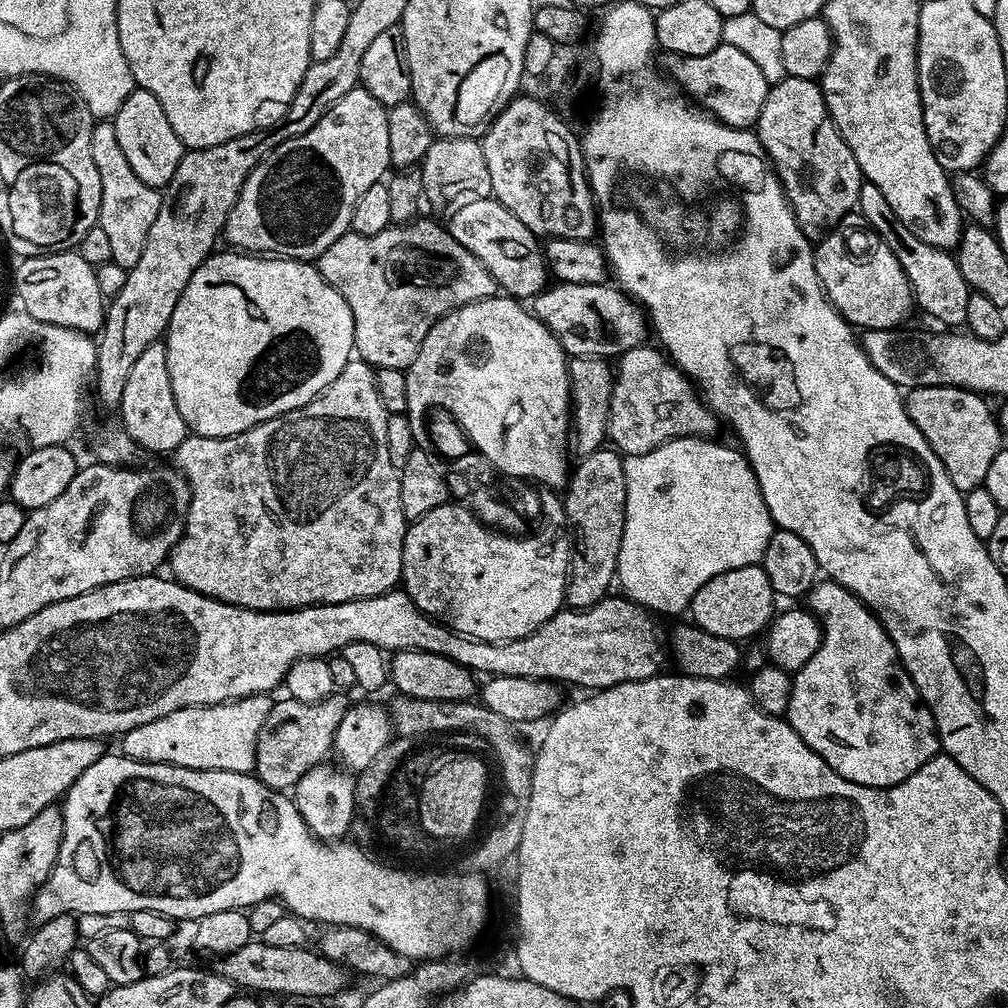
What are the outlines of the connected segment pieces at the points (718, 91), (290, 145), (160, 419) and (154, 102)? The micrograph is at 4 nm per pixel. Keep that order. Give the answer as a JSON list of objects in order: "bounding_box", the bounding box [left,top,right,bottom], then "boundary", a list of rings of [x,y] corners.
[{"bounding_box":[667,42,770,129],"boundary":[[[722,42],[714,50],[710,50],[710,54],[669,55],[667,59],[667,75],[689,97],[699,101],[717,120],[729,124],[731,128],[747,129],[751,129],[759,120],[770,85],[766,78],[762,78],[762,70],[758,70],[758,66],[754,66],[754,61],[746,58],[742,50],[734,50],[734,46]]]},{"bounding_box":[223,86,391,262],"boundary":[[[357,86],[346,94],[342,94],[342,98],[338,98],[338,102],[334,102],[328,113],[317,124],[310,126],[310,130],[306,130],[306,134],[298,134],[294,138],[274,146],[274,150],[267,152],[258,162],[258,166],[254,166],[254,170],[250,170],[250,174],[224,223],[223,239],[225,241],[228,239],[232,243],[229,245],[233,249],[243,250],[248,254],[271,254],[276,258],[303,260],[305,262],[315,261],[316,257],[321,256],[326,250],[326,246],[338,242],[338,238],[342,238],[350,231],[354,206],[358,206],[358,198],[362,198],[362,194],[366,194],[366,190],[370,190],[370,186],[381,183],[389,171],[391,158],[389,131],[387,130],[388,111],[389,109],[385,108],[382,102],[378,102],[378,98],[374,98],[374,94],[367,92],[363,86]]]},{"bounding_box":[118,343,190,453],"boundary":[[[163,343],[150,344],[138,354],[134,368],[126,378],[118,409],[119,423],[130,434],[137,449],[148,452],[175,453],[176,447],[190,435],[190,429],[174,402],[174,390],[170,386],[170,374],[166,366]]]},{"bounding_box":[114,87,186,190],"boundary":[[[133,87],[132,92],[122,102],[114,117],[118,146],[122,154],[126,154],[126,162],[130,162],[130,170],[146,182],[146,186],[160,190],[168,185],[178,162],[184,157],[186,151],[184,143],[174,134],[174,126],[166,118],[166,110],[162,110],[162,102],[154,98],[144,88]]]}]

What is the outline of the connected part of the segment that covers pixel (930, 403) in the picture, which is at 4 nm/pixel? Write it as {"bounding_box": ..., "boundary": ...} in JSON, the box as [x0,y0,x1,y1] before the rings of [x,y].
{"bounding_box":[906,384,1002,483],"boundary":[[[931,384],[928,388],[913,388],[907,393],[906,407],[910,418],[914,422],[914,426],[918,426],[918,430],[942,430],[940,436],[936,440],[934,446],[940,446],[942,457],[946,456],[946,444],[944,444],[944,432],[962,432],[962,434],[970,434],[970,436],[962,436],[962,438],[970,438],[964,442],[972,442],[972,448],[962,448],[962,460],[954,460],[954,468],[952,470],[962,470],[962,472],[954,472],[958,478],[966,478],[968,482],[979,480],[983,483],[993,462],[995,455],[1002,449],[1002,433],[997,417],[994,412],[988,409],[989,401],[985,399],[979,392],[967,392],[964,388],[954,388],[943,384]]]}

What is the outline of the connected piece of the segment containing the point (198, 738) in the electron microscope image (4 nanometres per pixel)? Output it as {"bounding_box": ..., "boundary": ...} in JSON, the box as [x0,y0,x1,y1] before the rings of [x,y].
{"bounding_box":[118,694,273,773],"boundary":[[[261,694],[229,700],[226,704],[174,710],[174,714],[166,714],[166,718],[154,718],[154,722],[146,722],[146,726],[134,726],[134,730],[123,733],[118,740],[119,751],[131,760],[151,764],[251,773],[256,767],[258,730],[262,730],[262,722],[266,722],[273,703],[271,695]]]}

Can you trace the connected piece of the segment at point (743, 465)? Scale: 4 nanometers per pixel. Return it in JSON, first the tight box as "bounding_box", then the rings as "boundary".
{"bounding_box":[616,436,774,616],"boundary":[[[679,436],[677,440],[667,440],[653,452],[641,456],[630,456],[624,461],[626,470],[626,522],[622,530],[622,546],[618,550],[618,566],[616,579],[618,588],[623,595],[636,604],[643,605],[654,614],[665,612],[668,616],[676,616],[679,612],[687,613],[692,607],[694,594],[710,582],[710,578],[718,578],[718,574],[726,574],[726,570],[738,570],[742,566],[760,564],[766,554],[766,546],[770,542],[774,525],[772,515],[762,498],[762,490],[756,481],[754,470],[749,466],[748,459],[739,447],[727,448],[724,444],[715,444],[715,439],[703,436]]]}

